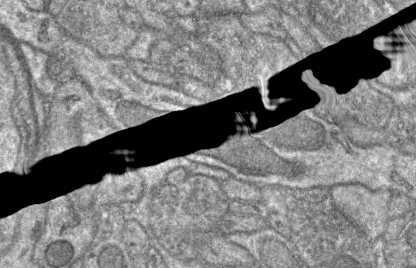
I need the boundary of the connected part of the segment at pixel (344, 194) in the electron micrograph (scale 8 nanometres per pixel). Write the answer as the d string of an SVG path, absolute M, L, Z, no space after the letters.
M345 183L331 186L330 193L337 210L352 221L370 241L383 235L389 220L390 190L372 190L359 183Z

